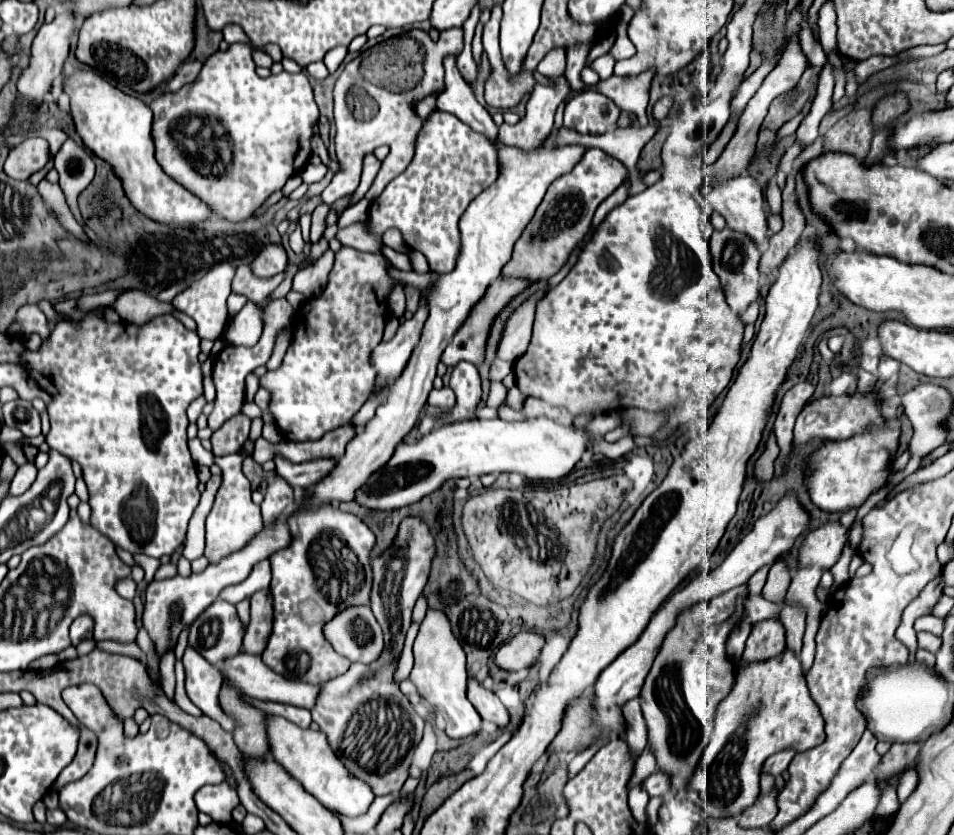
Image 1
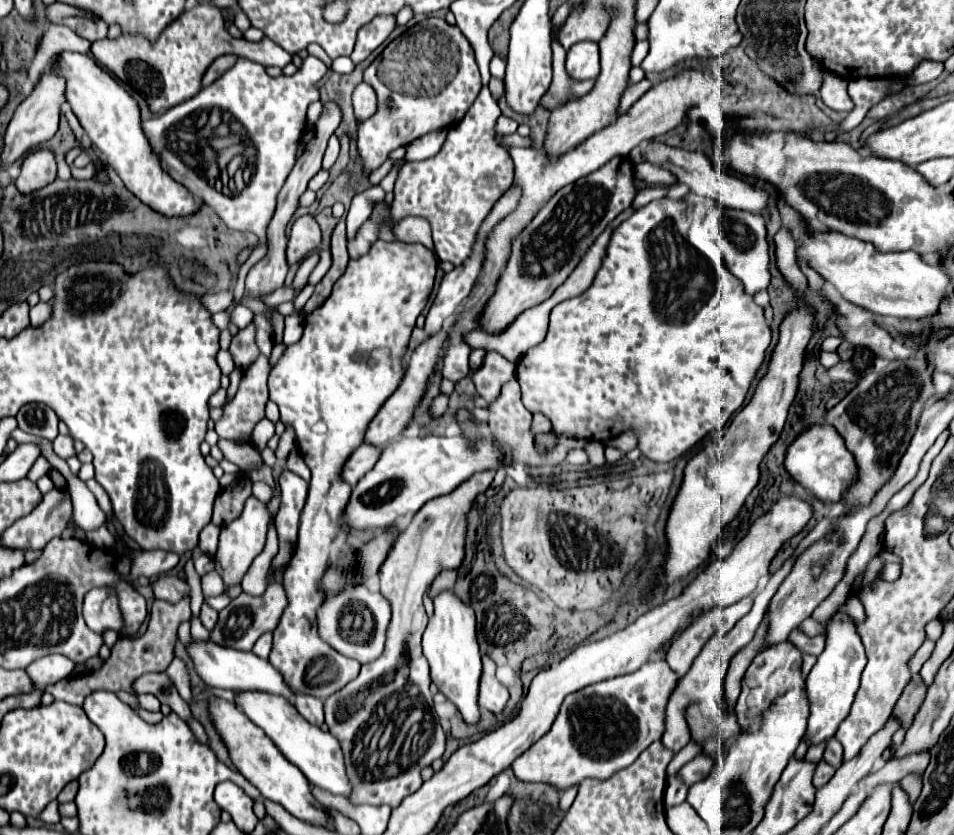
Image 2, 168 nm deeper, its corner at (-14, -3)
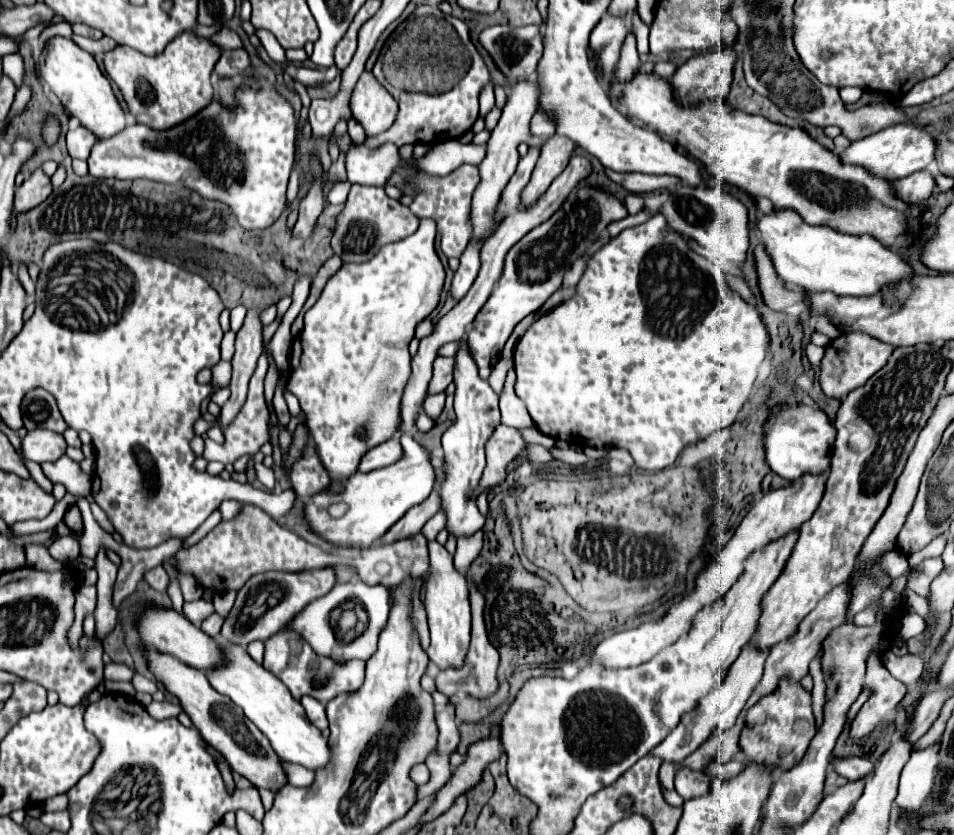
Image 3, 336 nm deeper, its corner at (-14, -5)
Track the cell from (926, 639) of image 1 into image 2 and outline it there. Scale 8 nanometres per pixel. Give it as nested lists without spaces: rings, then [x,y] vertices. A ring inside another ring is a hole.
[[[930,638],[924,640],[924,644],[918,648],[918,652],[916,652],[916,654],[912,656],[912,660],[910,660],[910,670],[912,670],[912,674],[918,672],[920,666],[928,660],[928,654],[932,654],[932,648],[934,648],[934,646],[936,646],[934,640],[930,640]]]

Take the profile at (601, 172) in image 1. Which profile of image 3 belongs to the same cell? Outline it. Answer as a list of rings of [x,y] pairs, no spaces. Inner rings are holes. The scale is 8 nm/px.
[[[582,186],[566,198],[560,210],[552,214],[552,218],[542,222],[538,228],[530,230],[518,244],[510,248],[504,260],[504,272],[500,274],[500,280],[496,282],[492,296],[478,312],[478,316],[474,318],[474,326],[468,332],[470,348],[476,358],[480,378],[488,380],[514,326],[524,316],[536,312],[560,288],[564,272],[572,266],[574,260],[578,260],[584,250],[588,250],[598,240],[598,236],[606,230],[610,222],[622,220],[626,216],[628,212],[618,198],[598,188]],[[488,324],[492,324],[492,330]]]

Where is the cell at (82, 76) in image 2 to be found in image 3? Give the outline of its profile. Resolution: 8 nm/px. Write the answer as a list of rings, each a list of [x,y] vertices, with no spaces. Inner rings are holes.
[[[62,36],[50,38],[44,44],[42,54],[38,58],[38,70],[44,82],[50,86],[50,90],[60,98],[64,108],[72,116],[76,116],[82,122],[82,126],[92,130],[98,138],[110,138],[126,126],[124,110],[120,108],[108,78],[100,72],[94,56],[82,50],[74,40]]]

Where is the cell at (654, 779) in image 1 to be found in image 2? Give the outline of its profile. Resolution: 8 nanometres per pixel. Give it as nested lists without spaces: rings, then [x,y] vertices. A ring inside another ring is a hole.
[[[698,754],[694,760],[690,760],[688,764],[682,766],[682,770],[678,772],[678,778],[682,780],[682,784],[692,786],[692,784],[704,780],[708,776],[708,770],[712,770],[712,766],[714,766],[714,758]]]

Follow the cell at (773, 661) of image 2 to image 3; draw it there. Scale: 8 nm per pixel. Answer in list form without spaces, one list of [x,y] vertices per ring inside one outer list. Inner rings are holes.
[[[784,682],[774,694],[764,696],[752,710],[748,710],[746,726],[740,734],[740,746],[750,764],[788,770],[802,760],[814,734],[816,722],[812,714],[810,692],[806,692],[800,684]]]

